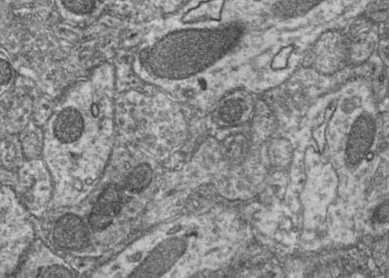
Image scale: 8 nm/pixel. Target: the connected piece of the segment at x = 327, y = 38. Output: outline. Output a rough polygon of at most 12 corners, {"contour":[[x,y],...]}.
{"contour":[[328,30],[313,45],[314,68],[332,74],[347,62],[347,37]]}

